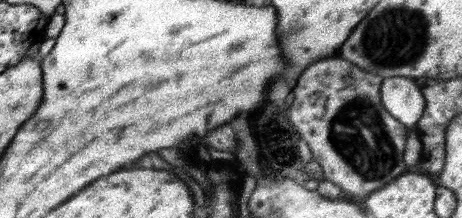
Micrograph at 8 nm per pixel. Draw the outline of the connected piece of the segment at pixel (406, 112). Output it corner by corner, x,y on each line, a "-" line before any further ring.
389,77
380,87
382,105
395,120
415,129
424,113
426,101
412,78

